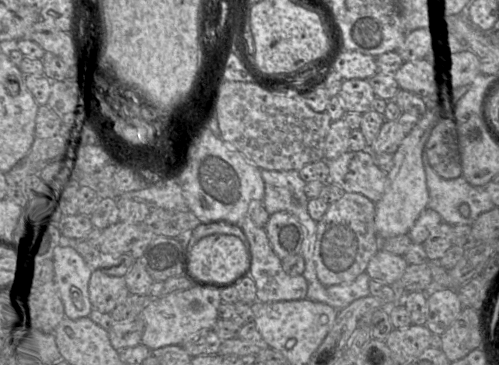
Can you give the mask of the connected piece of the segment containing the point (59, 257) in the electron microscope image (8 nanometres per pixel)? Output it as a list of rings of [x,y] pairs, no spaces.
[[[70,246],[57,253],[55,259],[56,289],[63,303],[64,316],[71,320],[89,317],[93,308],[88,285],[93,270]]]

